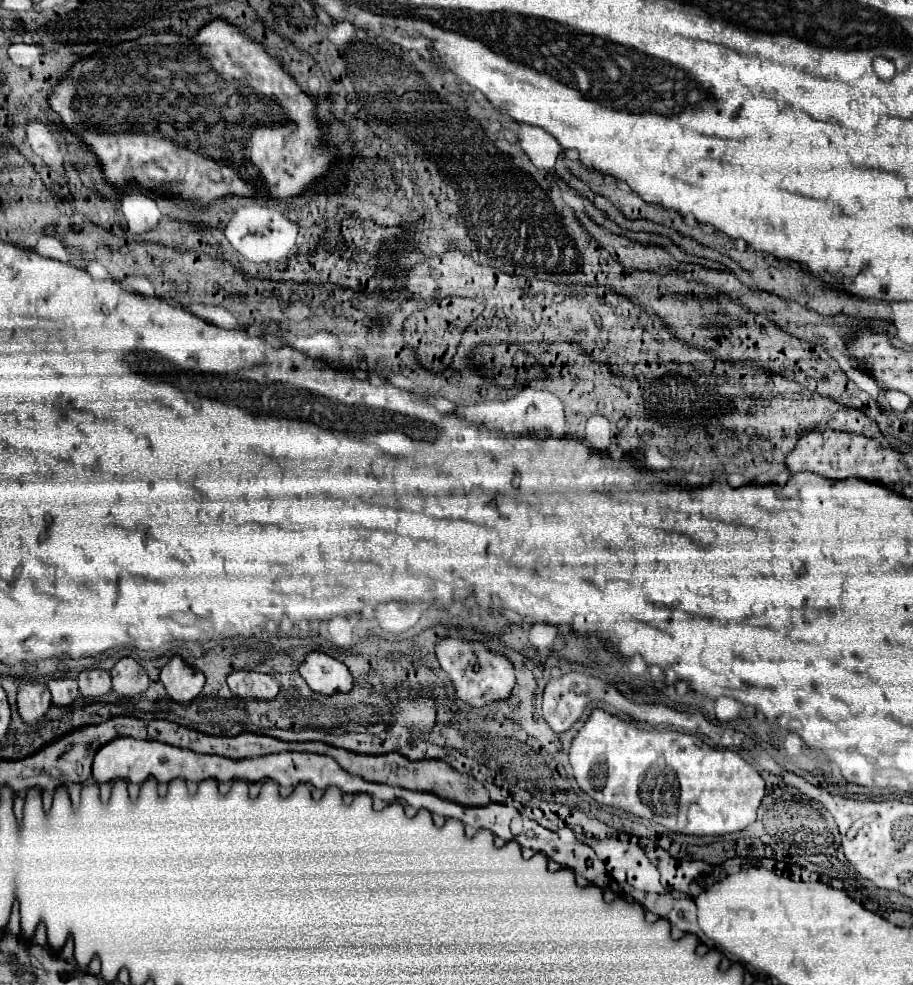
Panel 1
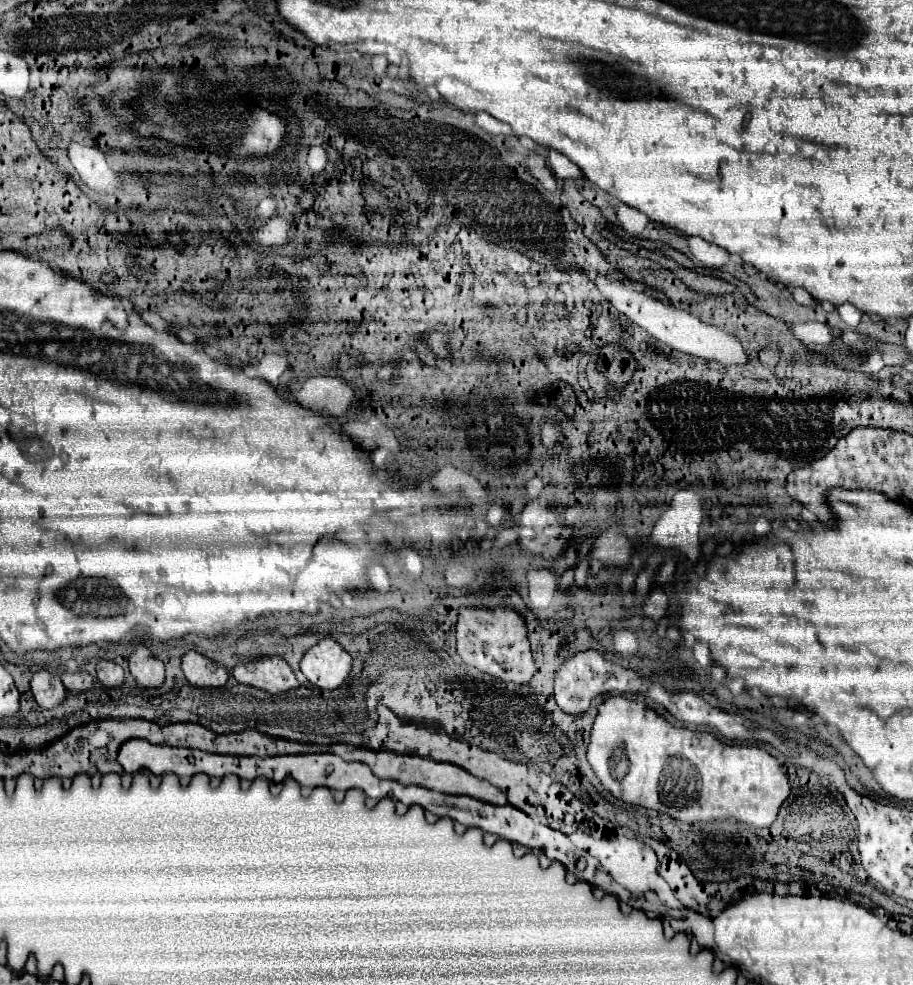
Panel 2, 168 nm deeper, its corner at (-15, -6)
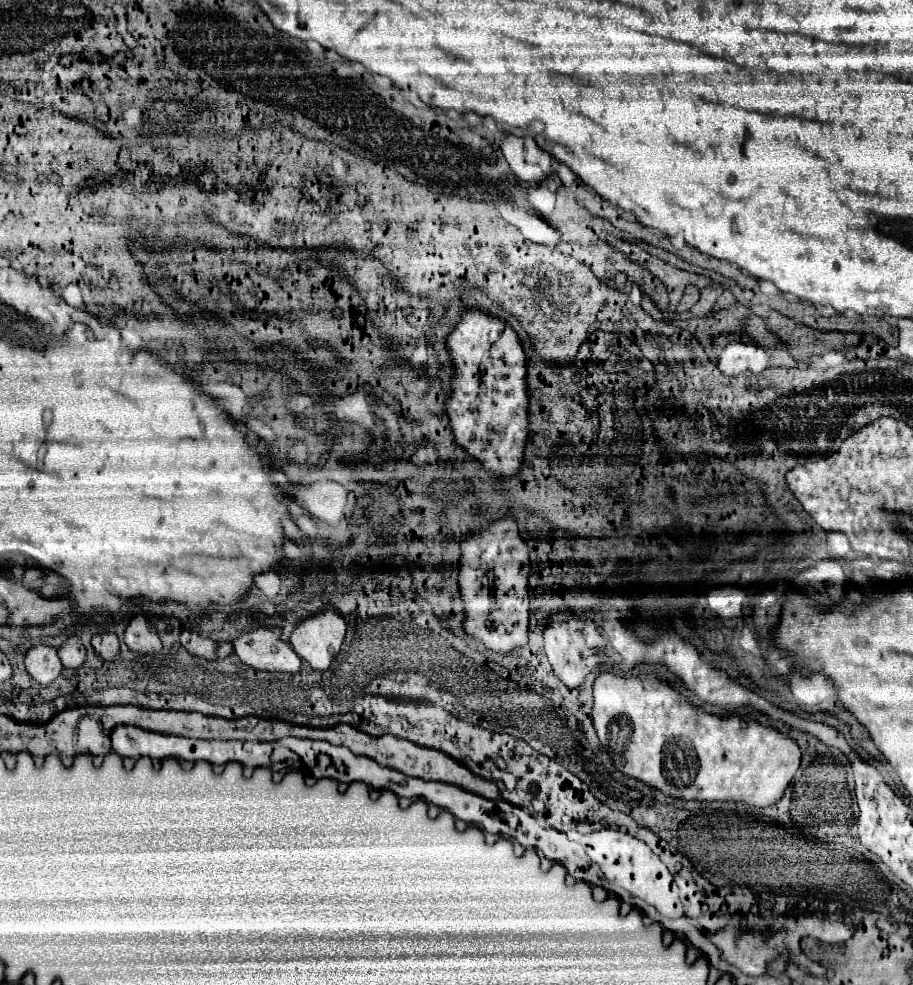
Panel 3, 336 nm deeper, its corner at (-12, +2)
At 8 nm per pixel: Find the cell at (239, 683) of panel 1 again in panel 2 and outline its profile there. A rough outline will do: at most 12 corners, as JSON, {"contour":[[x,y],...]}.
{"contour":[[281,656],[239,662],[241,684],[271,694],[299,686]]}

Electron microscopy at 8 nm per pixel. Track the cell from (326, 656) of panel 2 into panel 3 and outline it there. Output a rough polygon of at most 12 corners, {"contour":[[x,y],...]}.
{"contour":[[320,608],[290,636],[314,670],[328,670],[344,642],[346,622]]}

